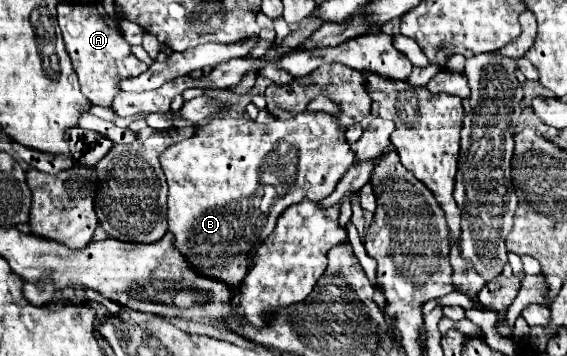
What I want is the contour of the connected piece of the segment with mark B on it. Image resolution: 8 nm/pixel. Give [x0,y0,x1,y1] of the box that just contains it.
[160,112,352,288]

